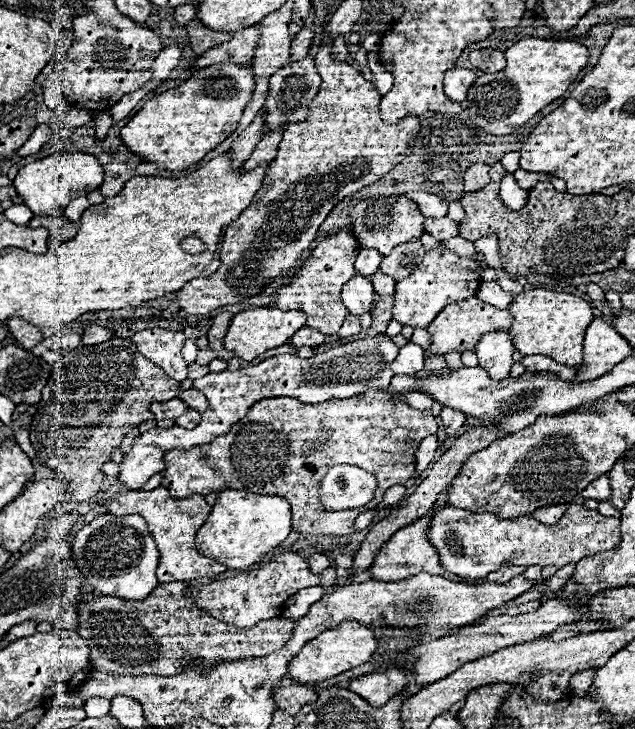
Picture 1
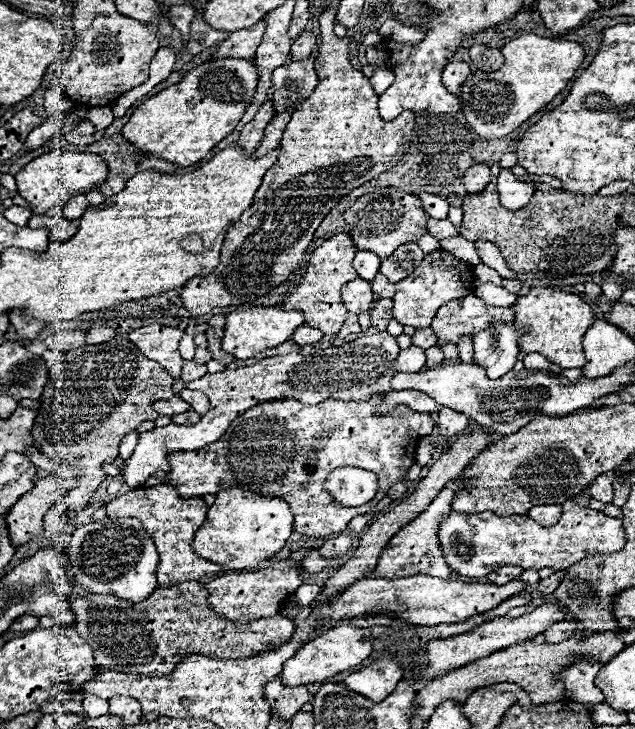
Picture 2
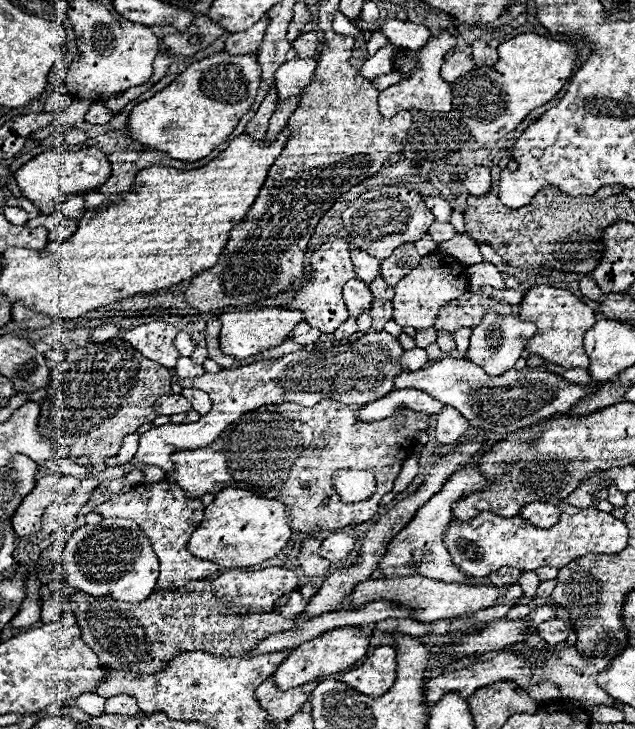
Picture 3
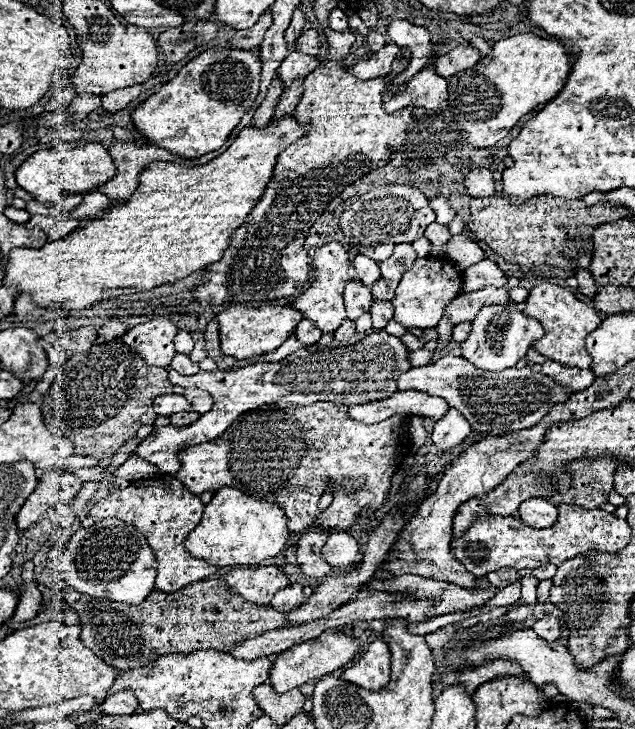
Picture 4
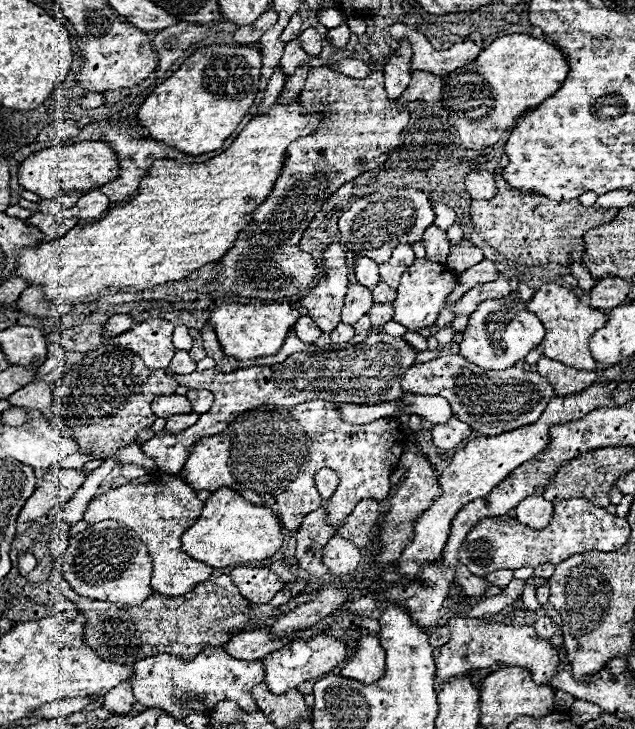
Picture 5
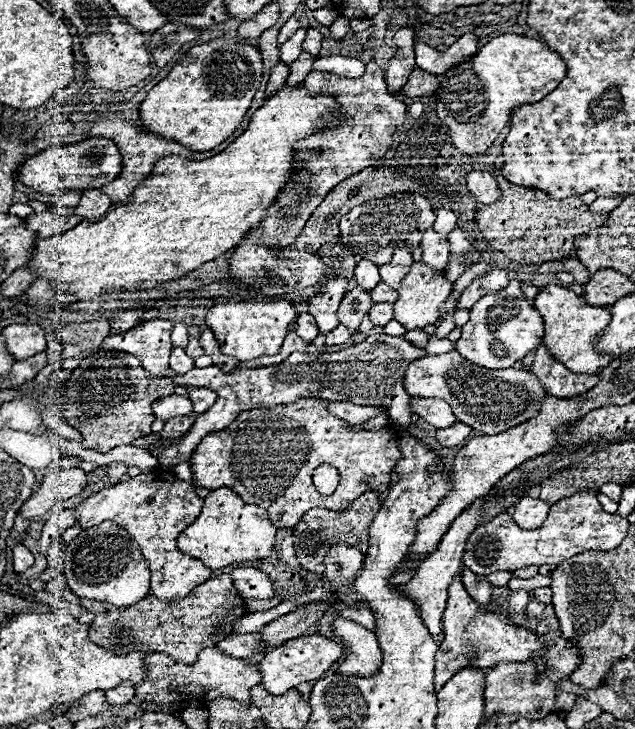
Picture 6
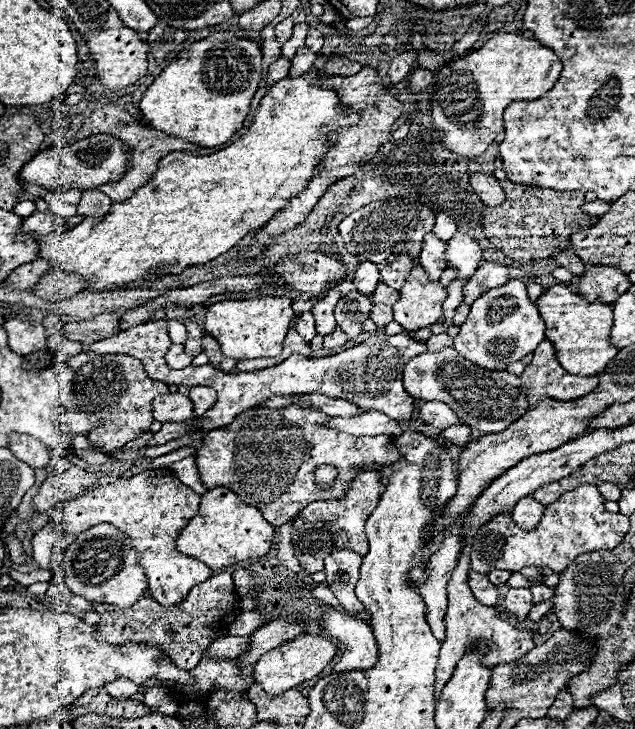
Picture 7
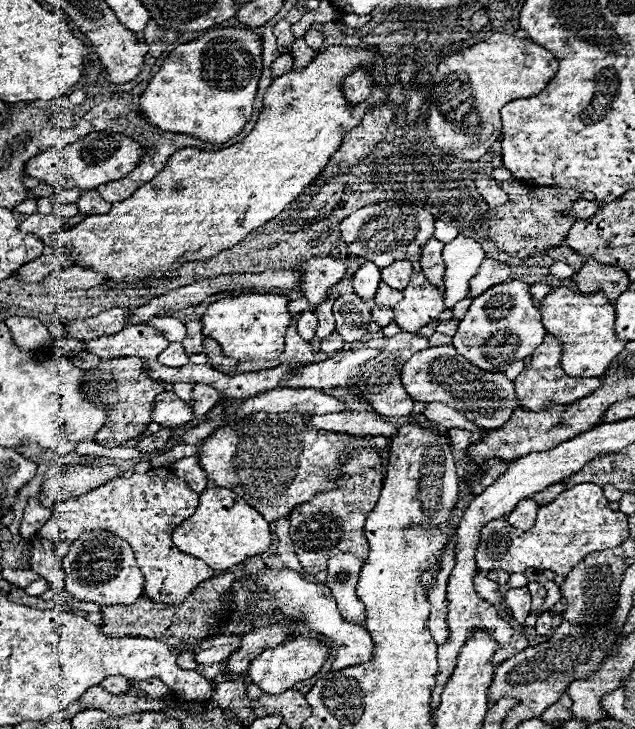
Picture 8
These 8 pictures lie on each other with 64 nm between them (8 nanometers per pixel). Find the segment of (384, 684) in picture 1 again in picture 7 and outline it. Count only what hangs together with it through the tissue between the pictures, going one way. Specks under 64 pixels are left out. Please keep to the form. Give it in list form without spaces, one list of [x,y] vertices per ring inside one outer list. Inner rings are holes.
[[[334,608],[326,610],[322,618],[322,628],[328,630],[330,636],[340,640],[346,648],[342,652],[340,662],[336,664],[334,672],[352,672],[352,670],[368,670],[376,666],[378,660],[378,646],[370,626],[362,620],[344,616]]]

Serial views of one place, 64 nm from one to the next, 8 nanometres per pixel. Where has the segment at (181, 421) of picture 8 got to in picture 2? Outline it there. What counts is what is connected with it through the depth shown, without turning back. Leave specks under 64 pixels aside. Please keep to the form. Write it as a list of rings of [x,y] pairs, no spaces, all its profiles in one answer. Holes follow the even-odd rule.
[[[178,396],[170,398],[170,400],[160,400],[154,404],[154,410],[160,414],[160,416],[174,416],[174,414],[182,414],[182,412],[188,412],[190,410],[190,404],[180,400]]]

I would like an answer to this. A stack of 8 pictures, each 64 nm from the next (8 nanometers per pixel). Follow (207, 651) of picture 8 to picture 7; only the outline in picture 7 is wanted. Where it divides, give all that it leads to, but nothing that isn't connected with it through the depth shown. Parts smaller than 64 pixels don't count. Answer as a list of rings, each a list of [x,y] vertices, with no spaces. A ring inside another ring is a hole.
[[[224,636],[220,640],[214,640],[208,648],[208,656],[220,656],[220,658],[240,658],[250,644],[250,636]]]

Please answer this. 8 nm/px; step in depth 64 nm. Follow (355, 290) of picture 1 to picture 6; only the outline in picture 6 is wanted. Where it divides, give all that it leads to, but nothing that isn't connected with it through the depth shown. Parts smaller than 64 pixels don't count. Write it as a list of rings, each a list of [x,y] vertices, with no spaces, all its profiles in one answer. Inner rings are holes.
[[[356,286],[354,290],[346,292],[346,296],[338,308],[338,320],[354,334],[358,324],[362,322],[362,318],[370,312],[370,308],[372,308],[372,298],[368,296],[366,290]]]

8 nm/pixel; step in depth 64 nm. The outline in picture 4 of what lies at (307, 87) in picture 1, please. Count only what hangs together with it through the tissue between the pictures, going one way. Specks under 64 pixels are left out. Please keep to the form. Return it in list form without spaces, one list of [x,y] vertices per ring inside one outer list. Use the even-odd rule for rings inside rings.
[[[296,51],[290,52],[278,68],[278,76],[282,80],[284,90],[288,88],[288,84],[292,84],[292,80],[304,78],[308,72],[312,72],[319,64],[320,61],[316,57]]]

